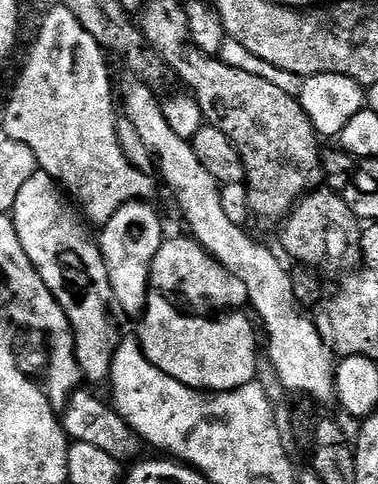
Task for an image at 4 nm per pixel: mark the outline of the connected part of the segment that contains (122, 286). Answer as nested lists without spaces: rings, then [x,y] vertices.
[[[148,201],[122,205],[122,209],[118,209],[118,213],[114,213],[114,217],[103,224],[101,231],[104,232],[98,235],[115,306],[120,306],[126,314],[136,317],[143,316],[150,302],[148,291],[150,292],[152,262],[166,238],[164,223],[152,205]]]

